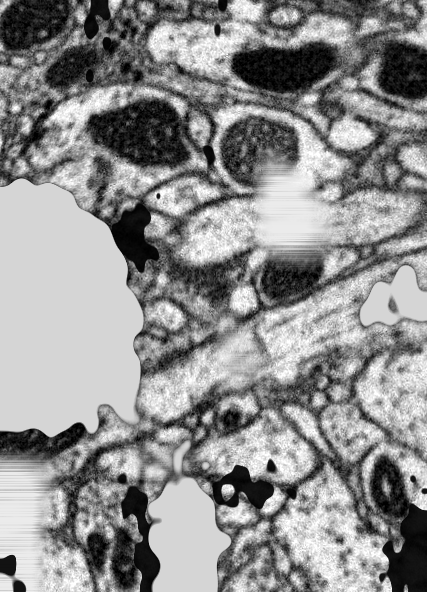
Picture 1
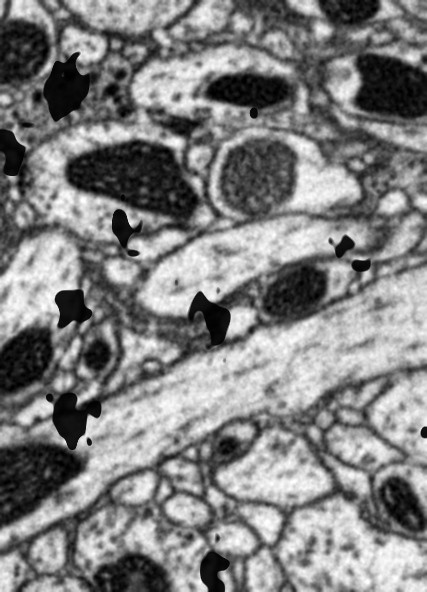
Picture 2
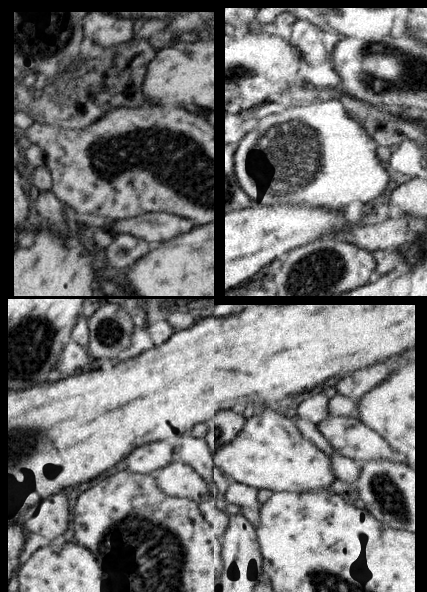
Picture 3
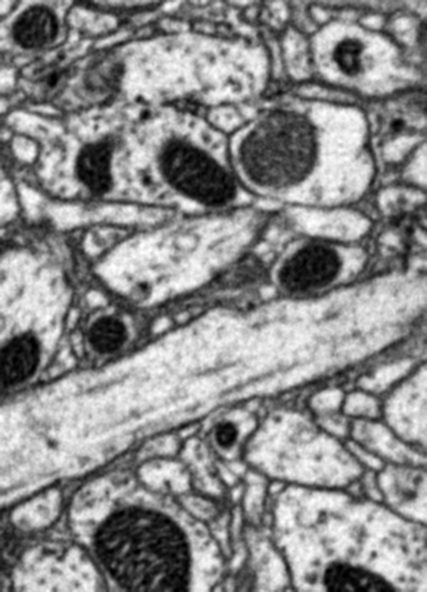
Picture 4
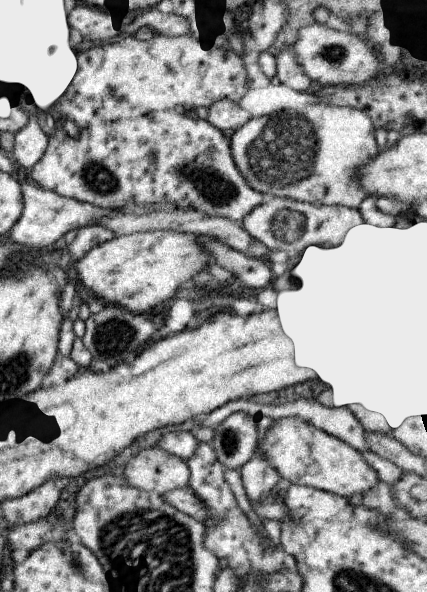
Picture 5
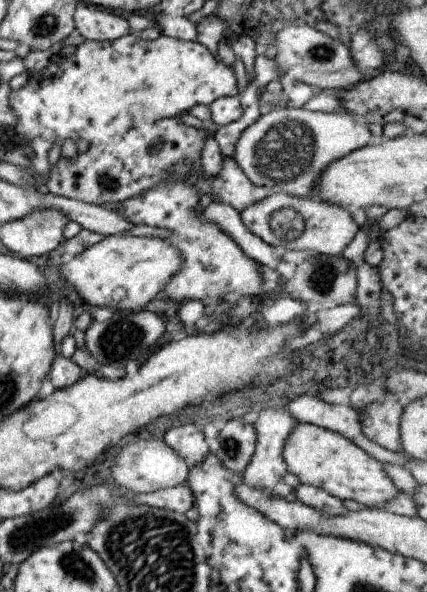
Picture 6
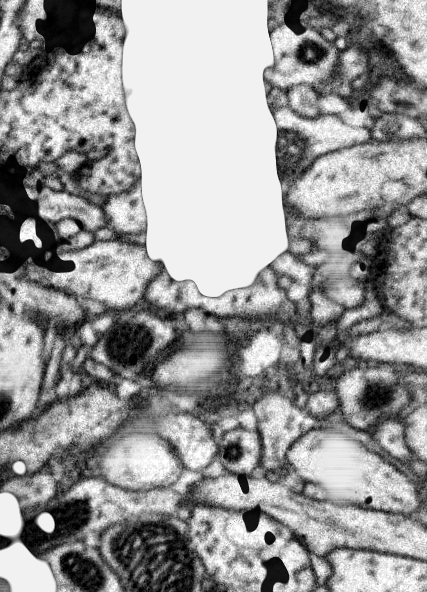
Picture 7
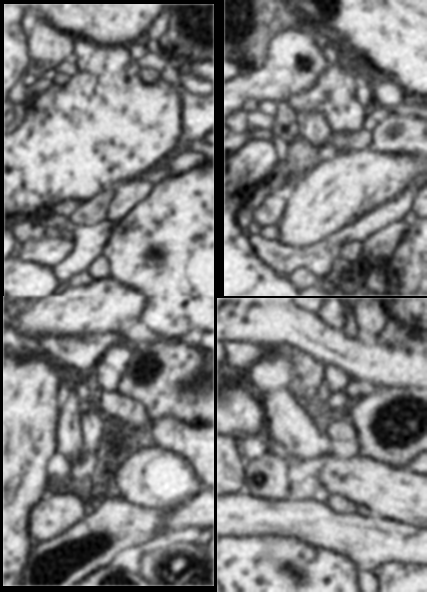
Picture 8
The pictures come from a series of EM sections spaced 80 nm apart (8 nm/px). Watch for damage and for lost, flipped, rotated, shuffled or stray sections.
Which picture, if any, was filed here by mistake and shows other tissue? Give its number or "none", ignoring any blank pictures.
none

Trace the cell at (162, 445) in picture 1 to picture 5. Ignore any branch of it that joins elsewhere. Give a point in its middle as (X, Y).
(227, 532)

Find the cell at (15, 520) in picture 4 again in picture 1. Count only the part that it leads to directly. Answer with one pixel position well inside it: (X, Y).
(53, 509)

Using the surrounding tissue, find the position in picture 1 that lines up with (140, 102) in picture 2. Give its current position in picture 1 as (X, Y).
(150, 63)

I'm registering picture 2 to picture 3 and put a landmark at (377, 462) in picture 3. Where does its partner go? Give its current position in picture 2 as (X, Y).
(392, 475)

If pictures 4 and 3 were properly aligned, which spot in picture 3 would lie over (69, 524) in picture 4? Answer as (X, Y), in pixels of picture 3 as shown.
(77, 527)

